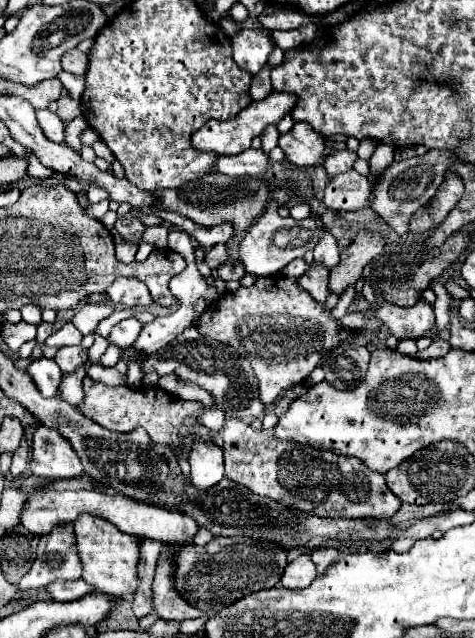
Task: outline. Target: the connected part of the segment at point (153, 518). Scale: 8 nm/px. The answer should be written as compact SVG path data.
M45 491L45 493L35 493L25 505L25 511L21 515L21 523L27 531L31 531L35 535L45 535L45 533L51 533L51 529L61 527L67 521L73 521L79 513L91 513L91 515L97 515L97 517L105 517L123 533L133 533L137 537L157 539L161 543L189 541L197 533L195 521L185 513L167 511L167 509L161 509L161 507L155 507L155 505L133 501L133 499L123 497L123 495L107 495L107 493L99 493L99 491L63 491L63 493Z

